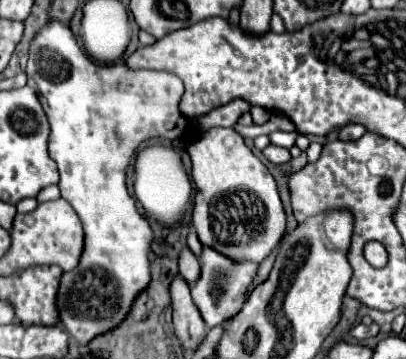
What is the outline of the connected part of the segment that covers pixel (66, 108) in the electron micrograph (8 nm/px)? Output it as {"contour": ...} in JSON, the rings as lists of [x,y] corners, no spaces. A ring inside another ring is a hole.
{"contour":[[[60,21],[48,23],[30,45],[30,59],[26,67],[28,85],[36,89],[38,99],[50,121],[50,157],[58,163],[62,197],[74,207],[84,227],[84,251],[76,269],[66,271],[60,279],[56,305],[60,311],[58,325],[62,325],[76,343],[88,343],[104,331],[112,331],[124,321],[132,309],[136,295],[148,287],[150,275],[150,245],[154,233],[148,221],[138,213],[136,203],[126,187],[126,171],[140,143],[156,137],[176,139],[184,131],[192,133],[190,121],[180,113],[178,103],[184,93],[182,81],[164,71],[130,69],[126,63],[100,65],[94,63],[76,43],[70,27]]]}

